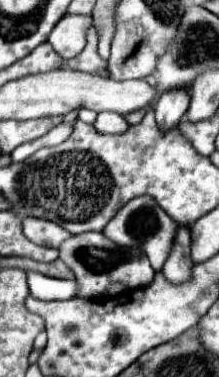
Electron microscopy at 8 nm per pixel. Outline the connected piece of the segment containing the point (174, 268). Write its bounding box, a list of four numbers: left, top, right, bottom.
[160,226,192,284]

